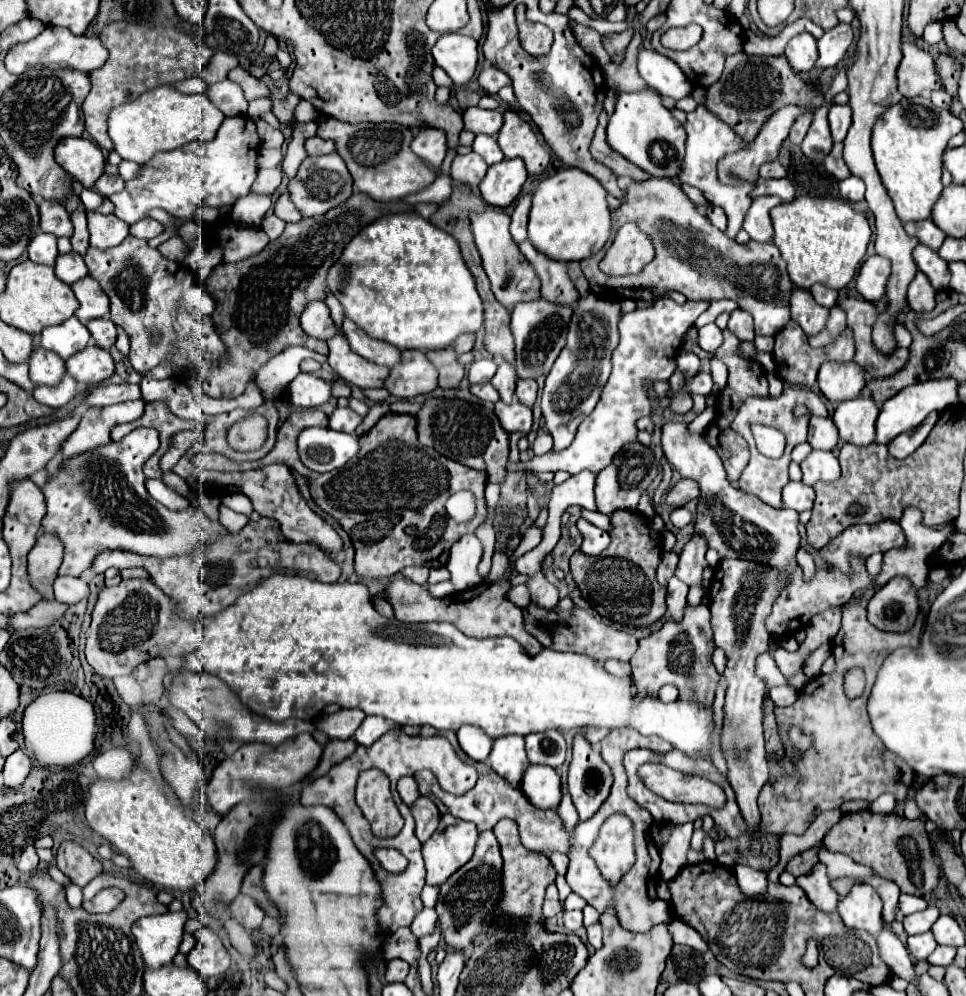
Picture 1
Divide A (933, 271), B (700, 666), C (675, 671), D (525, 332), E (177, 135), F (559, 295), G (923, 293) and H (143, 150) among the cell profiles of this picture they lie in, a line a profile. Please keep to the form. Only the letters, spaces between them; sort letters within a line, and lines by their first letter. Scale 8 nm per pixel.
A
B C
D
E H
F
G

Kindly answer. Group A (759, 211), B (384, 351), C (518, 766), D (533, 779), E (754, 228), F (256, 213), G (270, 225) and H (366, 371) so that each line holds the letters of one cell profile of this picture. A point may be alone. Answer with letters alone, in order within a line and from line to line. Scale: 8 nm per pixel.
A E
B
C
D
F
G
H

